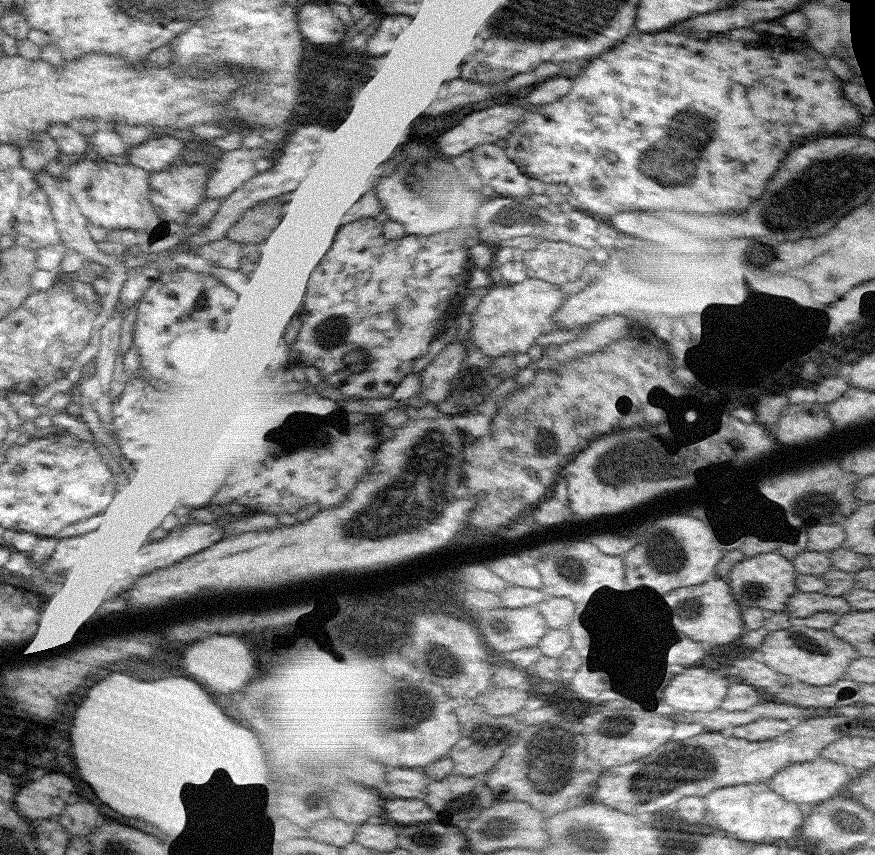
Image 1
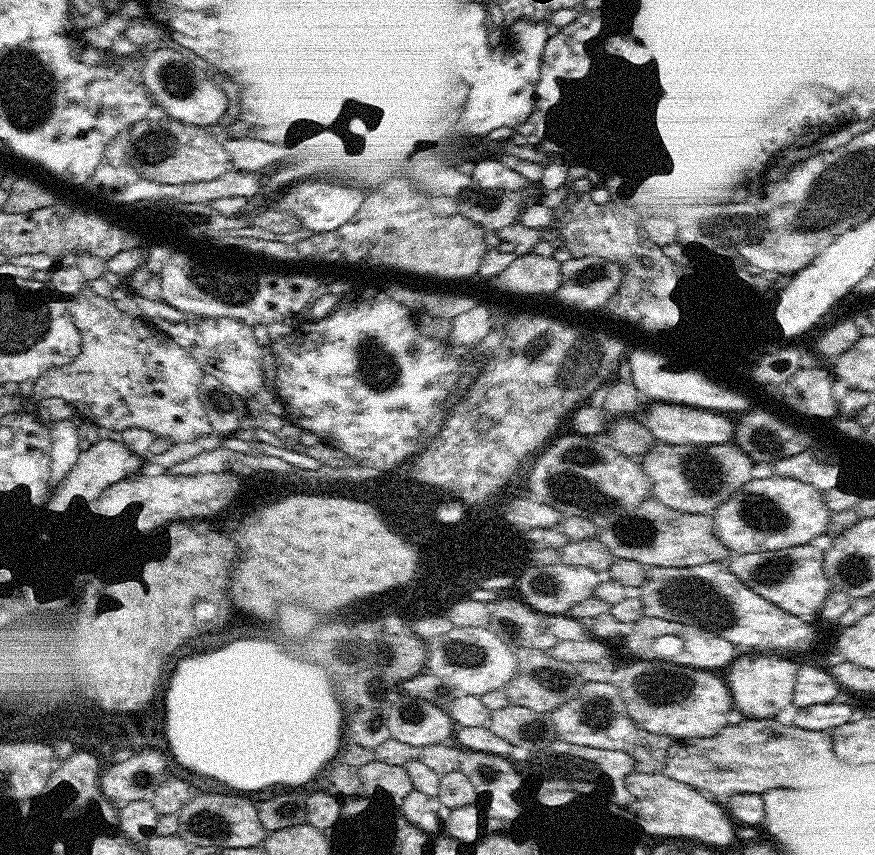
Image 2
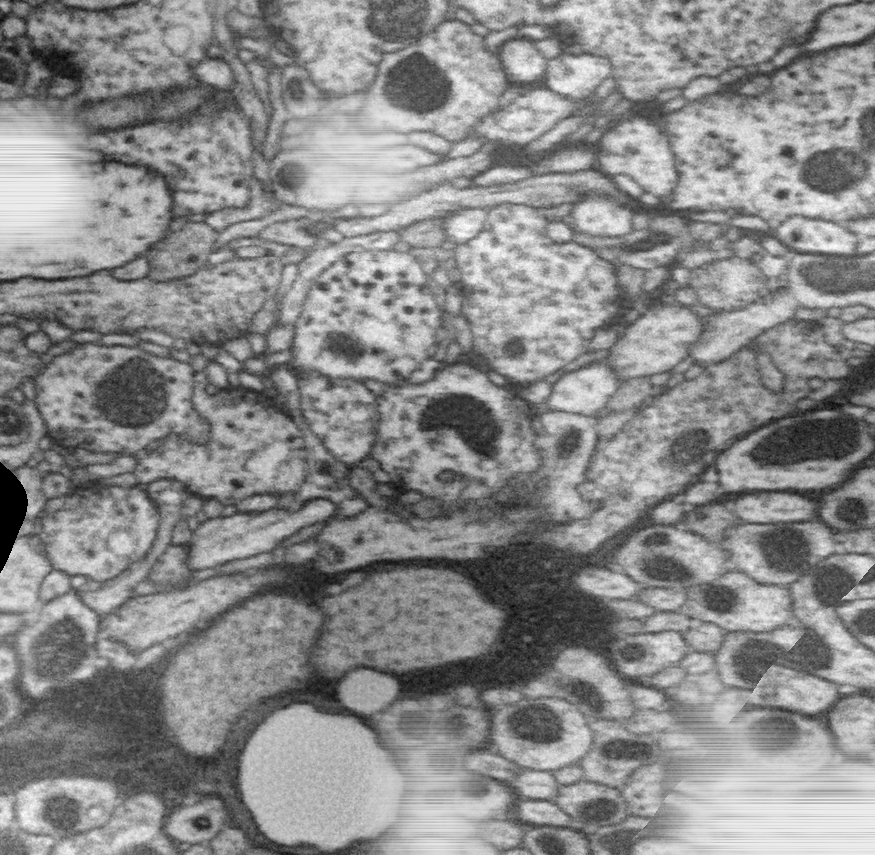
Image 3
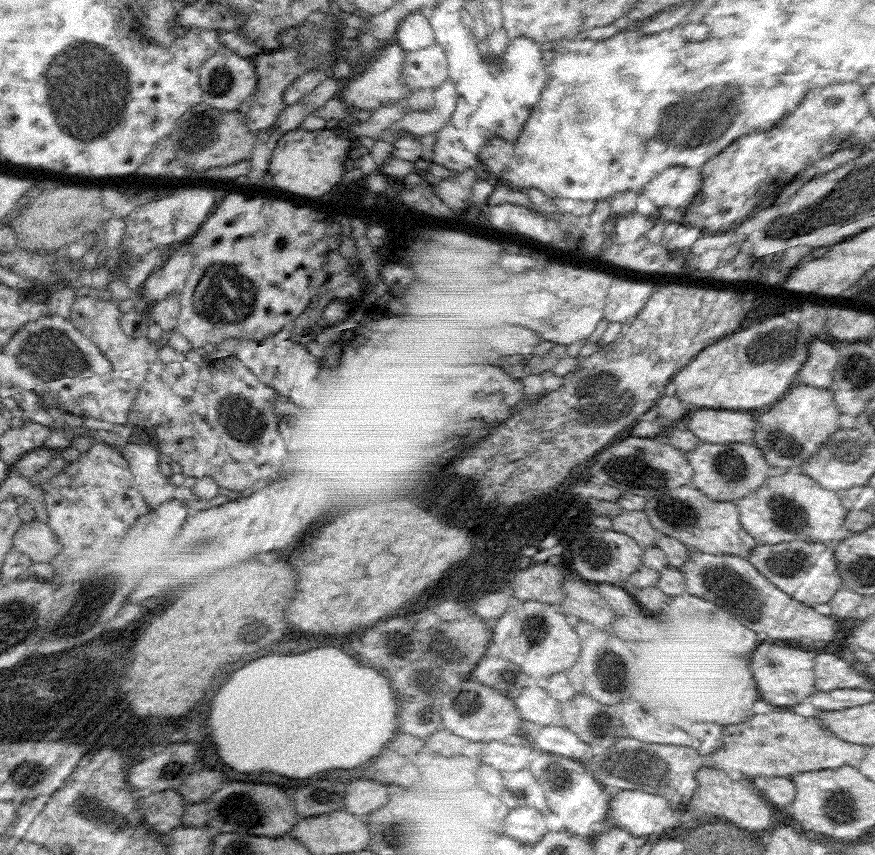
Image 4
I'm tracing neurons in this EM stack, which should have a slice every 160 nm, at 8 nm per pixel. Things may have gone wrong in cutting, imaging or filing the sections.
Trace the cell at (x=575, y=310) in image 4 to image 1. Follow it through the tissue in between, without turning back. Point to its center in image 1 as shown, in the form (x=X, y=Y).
(x=511, y=314)

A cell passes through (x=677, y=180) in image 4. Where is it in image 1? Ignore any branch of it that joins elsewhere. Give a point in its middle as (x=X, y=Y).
(x=653, y=228)

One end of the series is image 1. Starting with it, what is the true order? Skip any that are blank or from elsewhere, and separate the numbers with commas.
1, 3, 2, 4

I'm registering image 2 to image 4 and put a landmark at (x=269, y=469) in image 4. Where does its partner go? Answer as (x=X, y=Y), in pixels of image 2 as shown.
(x=204, y=445)

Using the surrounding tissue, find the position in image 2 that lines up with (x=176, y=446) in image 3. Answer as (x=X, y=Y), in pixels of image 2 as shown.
(x=53, y=369)

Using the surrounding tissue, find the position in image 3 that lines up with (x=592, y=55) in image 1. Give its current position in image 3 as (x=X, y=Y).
(x=781, y=63)

